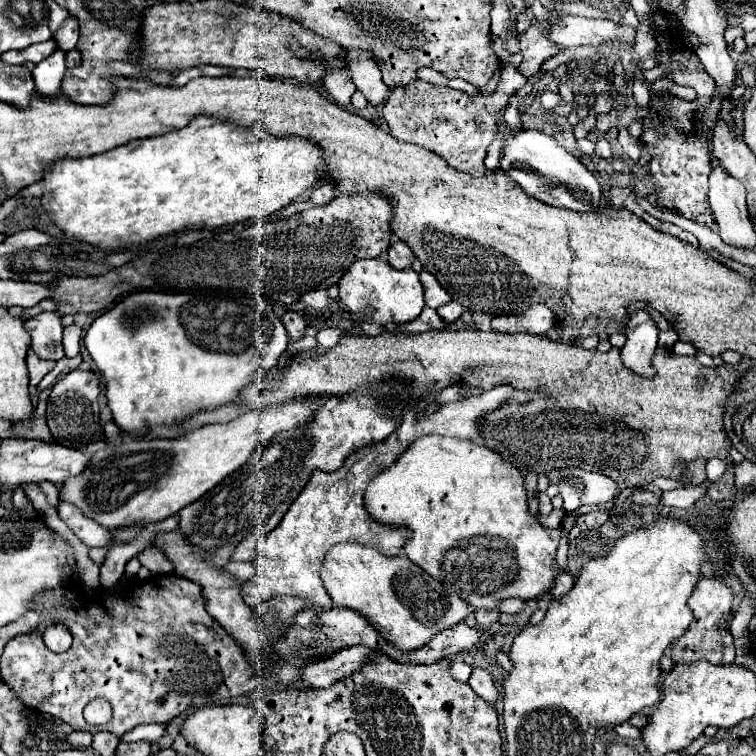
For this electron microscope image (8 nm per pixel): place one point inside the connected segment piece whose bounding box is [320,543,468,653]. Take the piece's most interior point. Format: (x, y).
(404, 604)

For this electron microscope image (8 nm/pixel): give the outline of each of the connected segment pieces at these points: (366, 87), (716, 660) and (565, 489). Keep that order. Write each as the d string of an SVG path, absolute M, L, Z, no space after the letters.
M344 49L344 61L356 89L364 93L368 103L382 105L384 97L388 97L388 87L382 81L382 75L374 57L368 51Z
M714 578L701 579L690 598L688 607L694 615L694 621L686 629L686 633L672 643L670 659L674 665L678 663L694 663L694 661L710 661L714 665L728 665L734 659L734 639L728 633L728 625L732 621L732 589L728 585L716 583Z
M564 469L548 475L548 481L558 485L564 499L564 509L570 513L580 505L608 503L616 495L616 483L606 475L588 473L582 469Z

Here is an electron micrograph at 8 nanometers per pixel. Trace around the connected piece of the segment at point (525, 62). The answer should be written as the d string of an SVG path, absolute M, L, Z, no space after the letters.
M534 25L526 33L520 35L520 53L522 53L522 63L518 65L518 71L524 77L532 77L538 73L538 67L552 55L560 51L550 39L542 39L544 29Z

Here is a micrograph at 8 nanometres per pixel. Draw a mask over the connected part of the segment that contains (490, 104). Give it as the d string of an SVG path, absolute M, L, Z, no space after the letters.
M500 61L500 81L490 95L468 97L466 93L444 85L412 81L404 87L396 87L390 93L382 109L382 117L390 127L392 137L406 143L416 143L440 155L450 167L458 171L470 175L484 175L486 147L496 139L500 111L506 107L510 95L514 95L524 83L526 79L508 61Z

